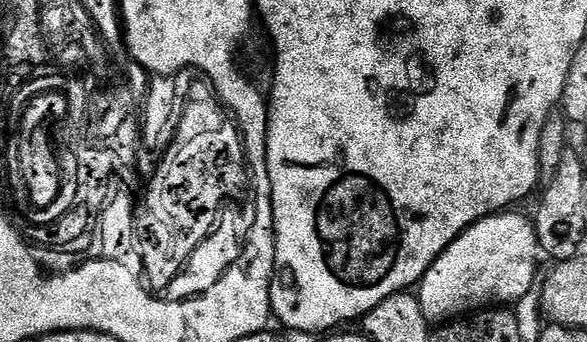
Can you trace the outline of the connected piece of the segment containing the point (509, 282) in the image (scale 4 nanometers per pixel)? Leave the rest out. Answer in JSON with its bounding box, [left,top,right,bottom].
[419,210,537,322]

